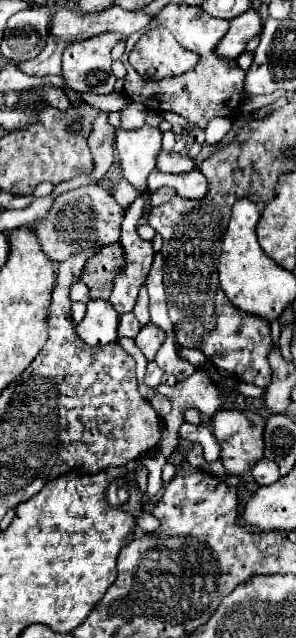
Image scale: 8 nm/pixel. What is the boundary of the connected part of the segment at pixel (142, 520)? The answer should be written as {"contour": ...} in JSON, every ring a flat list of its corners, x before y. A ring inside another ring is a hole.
{"contour":[[142,510,142,512,138,514,138,526,140,526,140,530,142,530,144,534,152,534,154,530,158,530,158,518,154,518,150,512]]}

